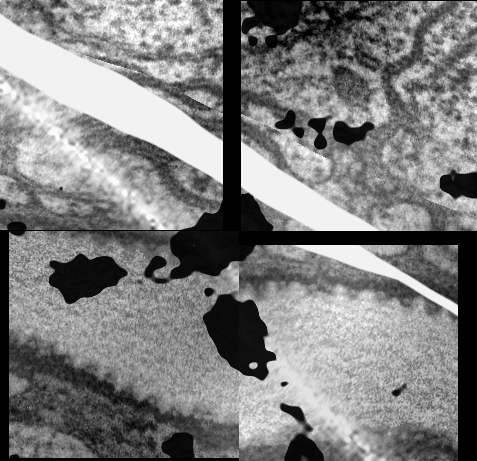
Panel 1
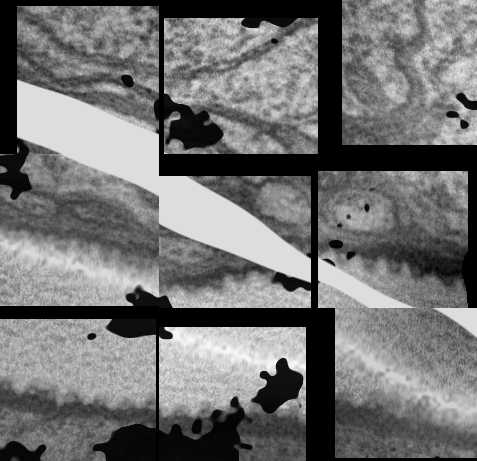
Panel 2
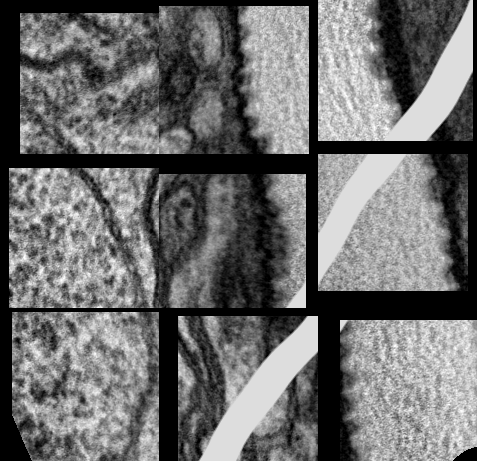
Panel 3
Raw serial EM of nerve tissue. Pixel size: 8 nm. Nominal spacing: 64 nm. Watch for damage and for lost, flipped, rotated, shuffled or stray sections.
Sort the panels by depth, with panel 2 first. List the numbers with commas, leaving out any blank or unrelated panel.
2, 3, 1

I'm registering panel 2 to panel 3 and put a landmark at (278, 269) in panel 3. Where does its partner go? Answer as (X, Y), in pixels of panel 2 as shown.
(109, 254)

